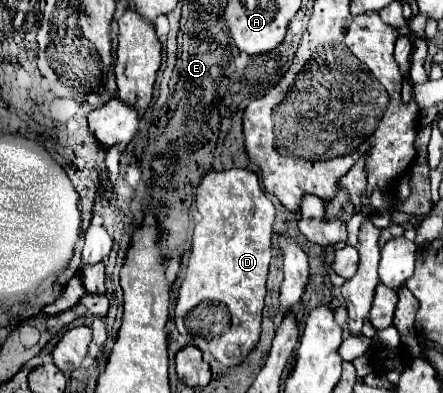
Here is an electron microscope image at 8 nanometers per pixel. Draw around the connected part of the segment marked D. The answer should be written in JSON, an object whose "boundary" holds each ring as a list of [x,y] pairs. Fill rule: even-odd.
{"boundary":[[[244,169],[212,171],[198,185],[198,213],[200,221],[192,235],[192,255],[186,269],[186,279],[178,291],[176,329],[200,351],[210,351],[222,365],[238,365],[252,351],[260,337],[260,321],[266,295],[266,275],[272,257],[272,225],[274,205],[262,191],[256,173]]]}

